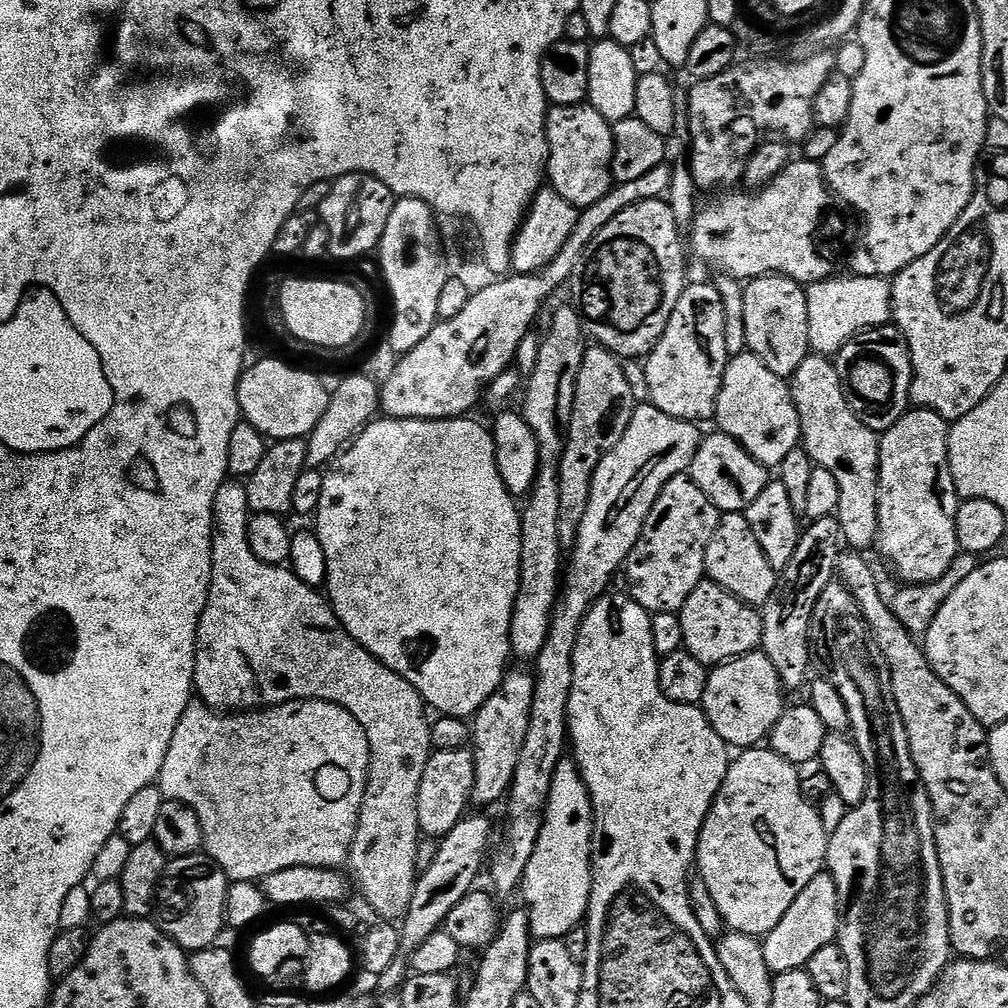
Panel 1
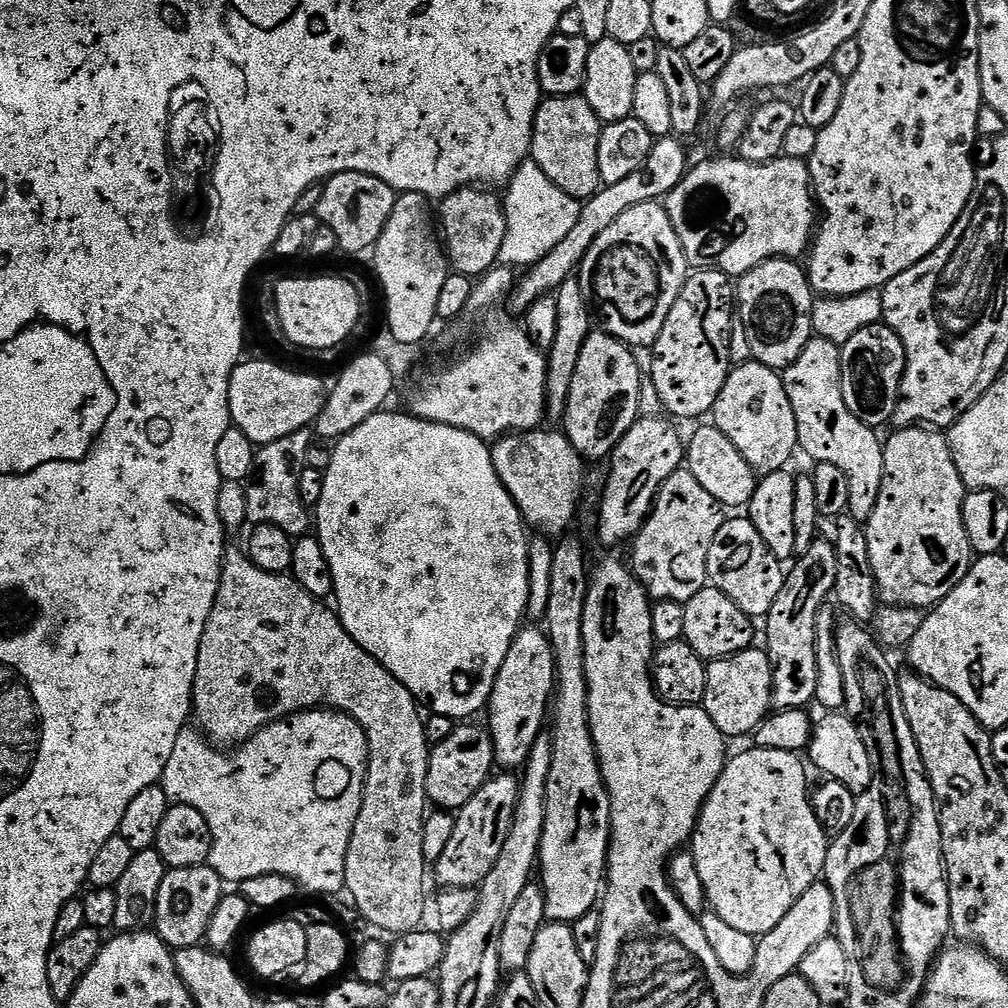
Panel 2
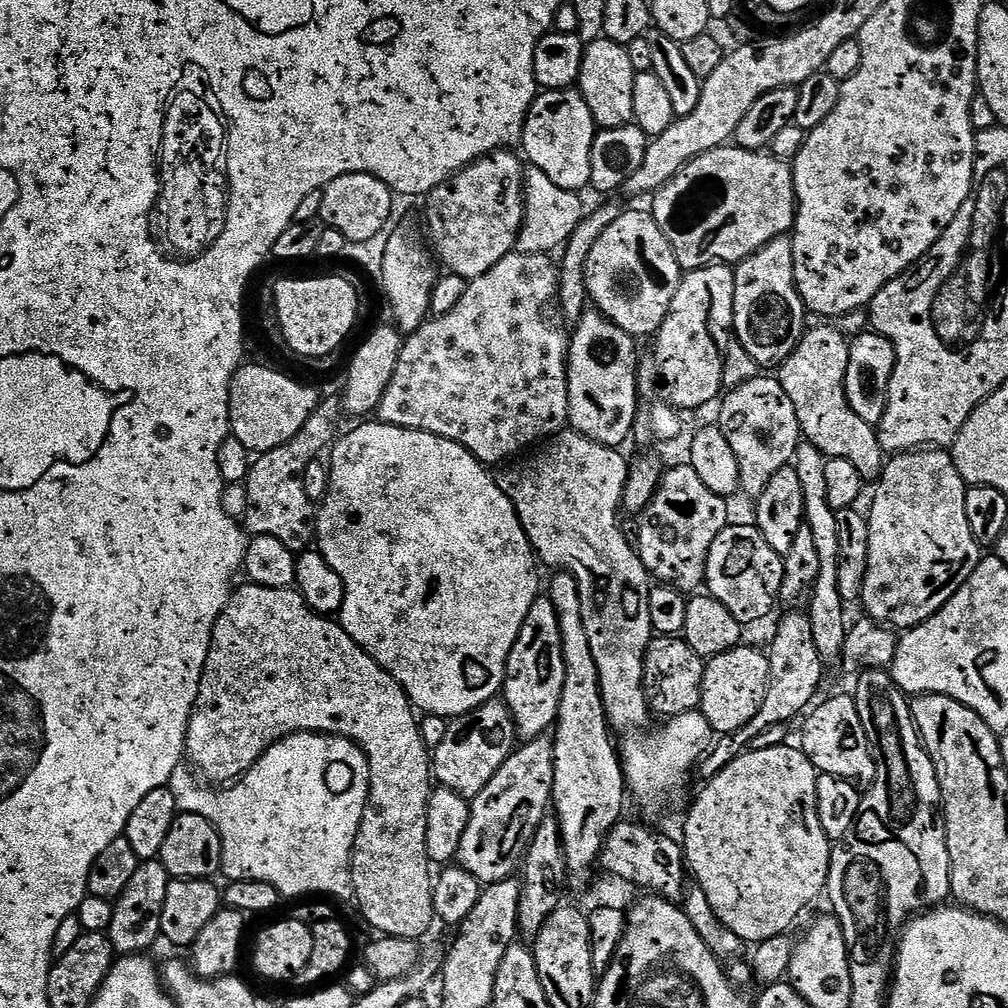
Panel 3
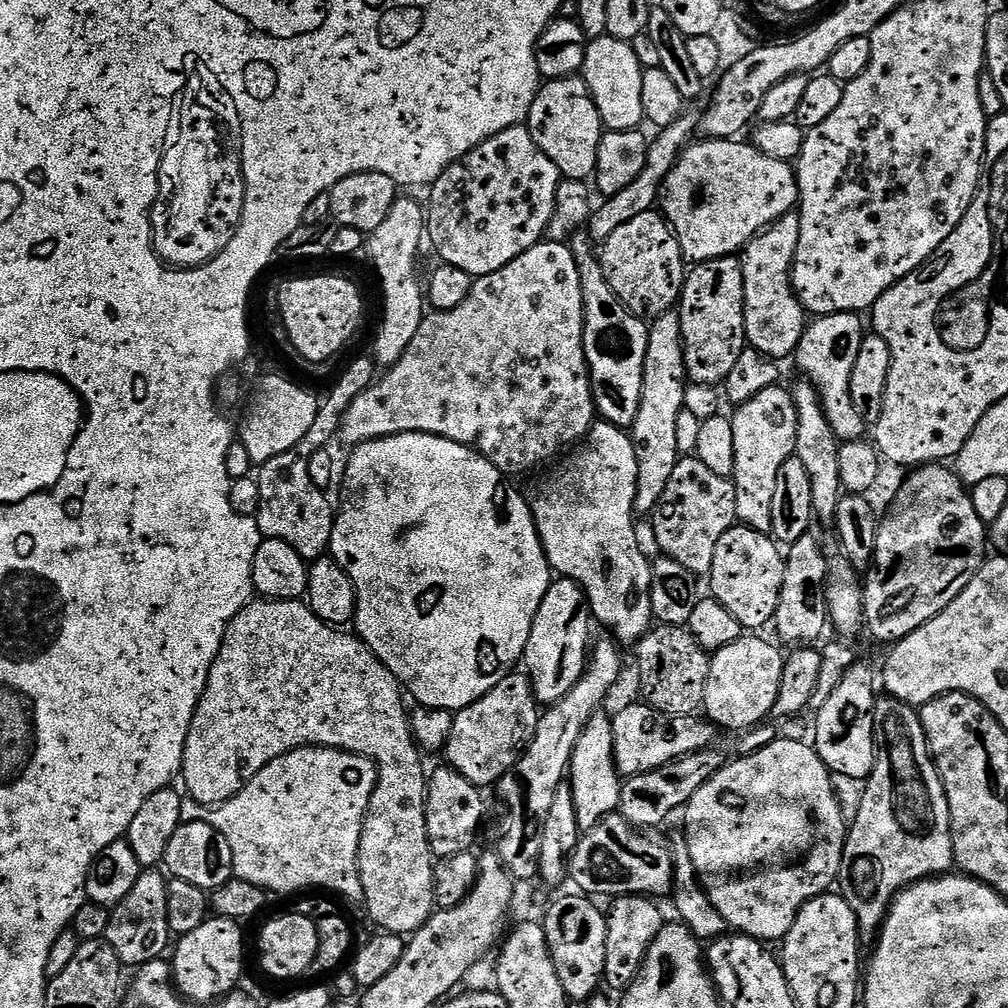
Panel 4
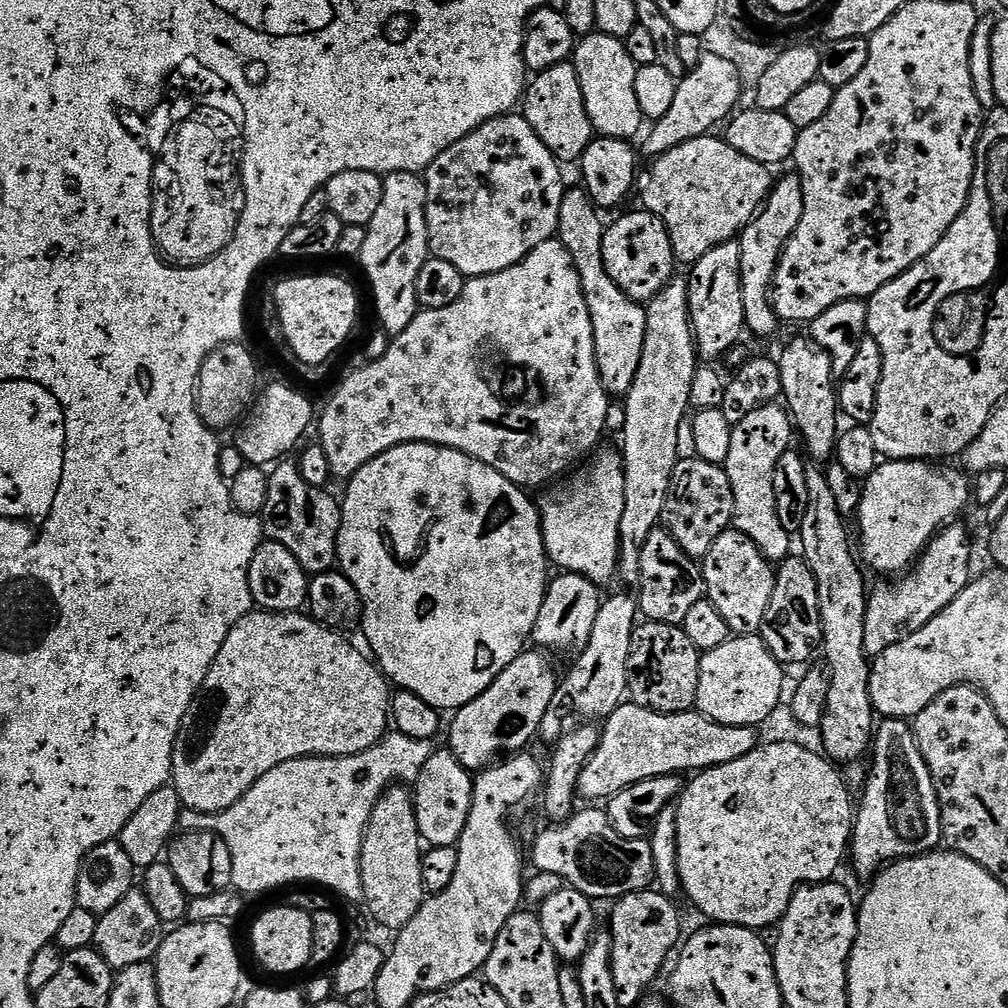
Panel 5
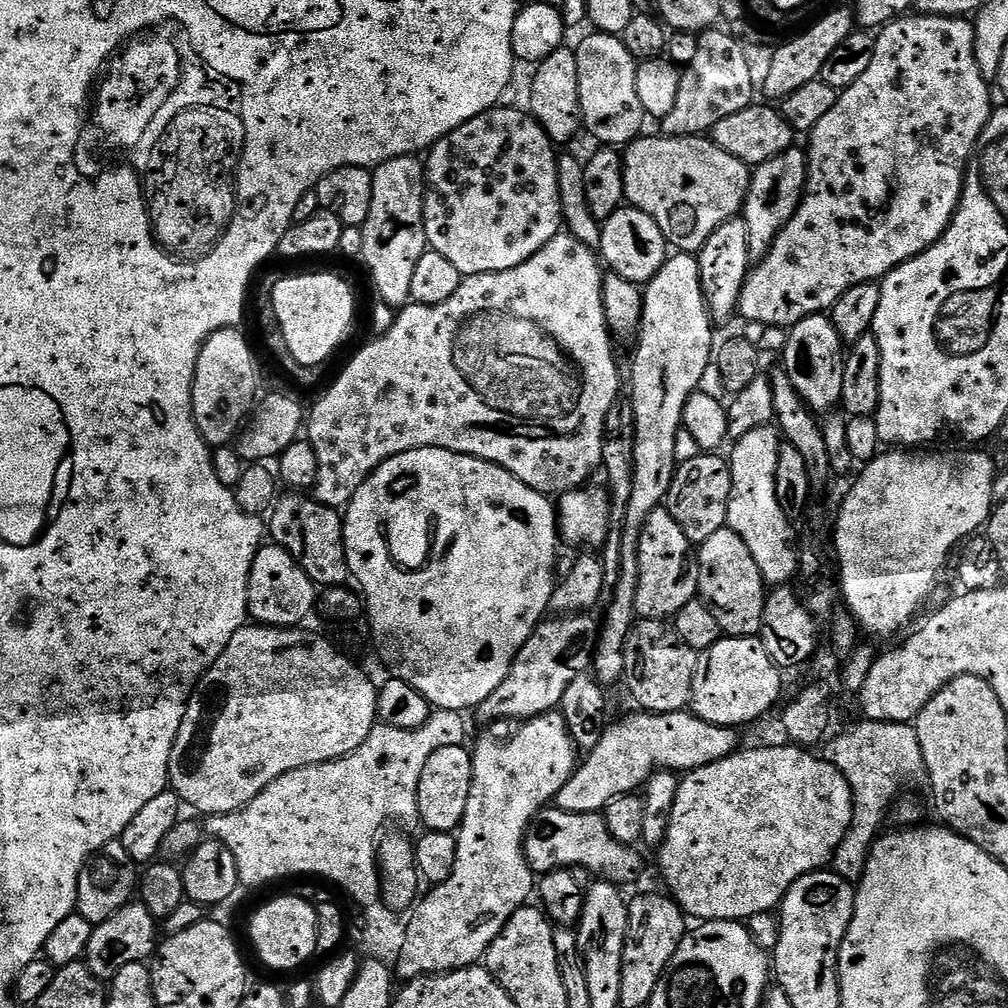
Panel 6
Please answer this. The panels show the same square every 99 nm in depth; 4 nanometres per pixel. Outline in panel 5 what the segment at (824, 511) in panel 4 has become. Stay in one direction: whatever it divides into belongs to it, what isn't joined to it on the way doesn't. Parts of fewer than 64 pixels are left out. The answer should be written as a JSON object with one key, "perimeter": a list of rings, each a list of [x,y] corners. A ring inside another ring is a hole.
{"perimeter":[[[804,335],[785,346],[784,353],[778,356],[778,363],[782,374],[782,400],[791,415],[795,431],[804,435],[813,461],[831,461],[842,431],[838,380],[832,370],[832,355]]]}

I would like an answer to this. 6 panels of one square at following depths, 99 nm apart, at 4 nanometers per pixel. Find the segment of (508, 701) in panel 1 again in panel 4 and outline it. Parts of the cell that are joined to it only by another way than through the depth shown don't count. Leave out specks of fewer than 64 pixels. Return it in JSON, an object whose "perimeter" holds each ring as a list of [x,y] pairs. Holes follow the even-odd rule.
{"perimeter":[[[556,578],[538,606],[536,622],[532,626],[532,633],[526,642],[522,657],[522,664],[529,668],[526,675],[532,685],[532,694],[537,705],[557,704],[580,681],[581,669],[572,667],[585,663],[584,640],[580,636],[574,637],[573,640],[563,640],[560,632],[566,631],[568,624],[575,622],[576,615],[579,614],[580,608],[582,612],[584,603],[584,594],[575,582],[567,578]]]}

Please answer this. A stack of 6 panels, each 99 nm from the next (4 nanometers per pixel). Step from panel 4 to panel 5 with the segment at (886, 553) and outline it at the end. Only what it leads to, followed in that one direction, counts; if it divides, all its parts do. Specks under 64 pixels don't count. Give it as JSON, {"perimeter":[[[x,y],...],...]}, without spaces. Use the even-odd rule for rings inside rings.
{"perimeter":[[[953,522],[937,532],[919,560],[907,573],[905,580],[884,582],[881,588],[871,589],[868,609],[864,615],[864,651],[869,657],[882,655],[890,646],[902,642],[910,634],[922,630],[973,579],[972,540],[960,522]]]}

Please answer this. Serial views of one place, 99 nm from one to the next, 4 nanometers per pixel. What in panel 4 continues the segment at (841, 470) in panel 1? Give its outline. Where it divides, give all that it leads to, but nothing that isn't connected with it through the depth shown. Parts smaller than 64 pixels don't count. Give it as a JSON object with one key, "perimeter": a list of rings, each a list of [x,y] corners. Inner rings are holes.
{"perimeter":[[[839,312],[829,316],[817,316],[805,327],[794,353],[794,361],[807,383],[812,384],[820,405],[837,441],[859,440],[865,435],[864,419],[850,406],[850,370],[854,370],[854,358],[858,358],[858,346],[862,346],[866,328],[860,325],[861,317],[855,312]]]}

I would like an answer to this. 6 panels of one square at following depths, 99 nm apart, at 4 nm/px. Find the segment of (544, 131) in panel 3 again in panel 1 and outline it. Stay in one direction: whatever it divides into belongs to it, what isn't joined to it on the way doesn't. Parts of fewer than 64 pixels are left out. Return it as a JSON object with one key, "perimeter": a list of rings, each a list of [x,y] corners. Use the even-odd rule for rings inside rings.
{"perimeter":[[[587,102],[570,106],[557,104],[549,107],[547,113],[547,183],[566,202],[572,203],[579,210],[594,206],[594,202],[598,202],[598,198],[606,198],[606,194],[614,186],[612,124]]]}

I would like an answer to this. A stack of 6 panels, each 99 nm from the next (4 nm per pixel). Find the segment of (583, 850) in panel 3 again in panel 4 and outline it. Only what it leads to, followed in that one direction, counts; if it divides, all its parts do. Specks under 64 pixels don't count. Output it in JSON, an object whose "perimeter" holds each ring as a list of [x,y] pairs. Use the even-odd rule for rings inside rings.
{"perimeter":[[[597,710],[589,716],[572,750],[570,780],[571,776],[573,806],[576,807],[577,822],[581,829],[593,828],[598,821],[617,811],[622,780],[612,758],[612,721],[604,710]]]}

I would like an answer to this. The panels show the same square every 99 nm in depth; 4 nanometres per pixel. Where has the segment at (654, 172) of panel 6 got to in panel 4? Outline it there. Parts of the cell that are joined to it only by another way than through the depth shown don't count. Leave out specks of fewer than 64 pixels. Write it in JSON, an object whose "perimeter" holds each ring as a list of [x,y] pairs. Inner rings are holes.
{"perimeter":[[[700,138],[697,144],[689,143],[680,153],[672,171],[662,181],[659,207],[664,207],[662,215],[676,234],[680,255],[693,265],[739,253],[757,233],[763,232],[773,221],[789,215],[797,207],[798,193],[793,165],[786,160],[766,158],[766,154],[759,152],[750,142],[740,142],[736,138]]]}

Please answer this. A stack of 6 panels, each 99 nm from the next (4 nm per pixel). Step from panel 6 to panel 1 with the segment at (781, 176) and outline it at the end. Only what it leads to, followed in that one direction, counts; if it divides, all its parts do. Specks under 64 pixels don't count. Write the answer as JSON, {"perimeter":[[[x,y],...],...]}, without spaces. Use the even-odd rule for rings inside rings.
{"perimeter":[[[782,275],[760,276],[744,284],[742,314],[746,322],[747,351],[755,354],[774,374],[792,377],[810,355],[810,318],[805,285]]]}

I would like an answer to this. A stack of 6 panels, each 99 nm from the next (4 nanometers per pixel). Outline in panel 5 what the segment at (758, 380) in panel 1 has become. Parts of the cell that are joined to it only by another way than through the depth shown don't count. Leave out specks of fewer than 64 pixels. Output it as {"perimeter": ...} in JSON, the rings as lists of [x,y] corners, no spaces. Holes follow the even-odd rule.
{"perimeter":[[[779,403],[763,404],[758,410],[746,414],[742,422],[732,425],[730,454],[722,465],[730,478],[734,494],[732,518],[735,531],[746,534],[746,538],[753,540],[769,562],[787,560],[794,548],[793,537],[784,529],[782,522],[778,522],[774,498],[776,467],[782,454],[793,447],[792,436],[794,437],[794,425],[791,415]]]}

